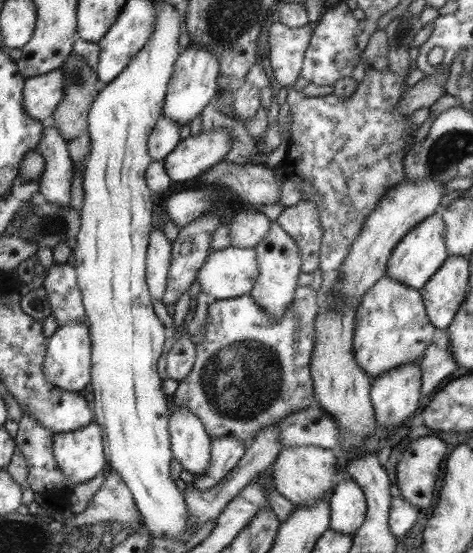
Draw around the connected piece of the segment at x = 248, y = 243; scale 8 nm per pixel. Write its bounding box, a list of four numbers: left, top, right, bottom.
[229,209,271,249]

